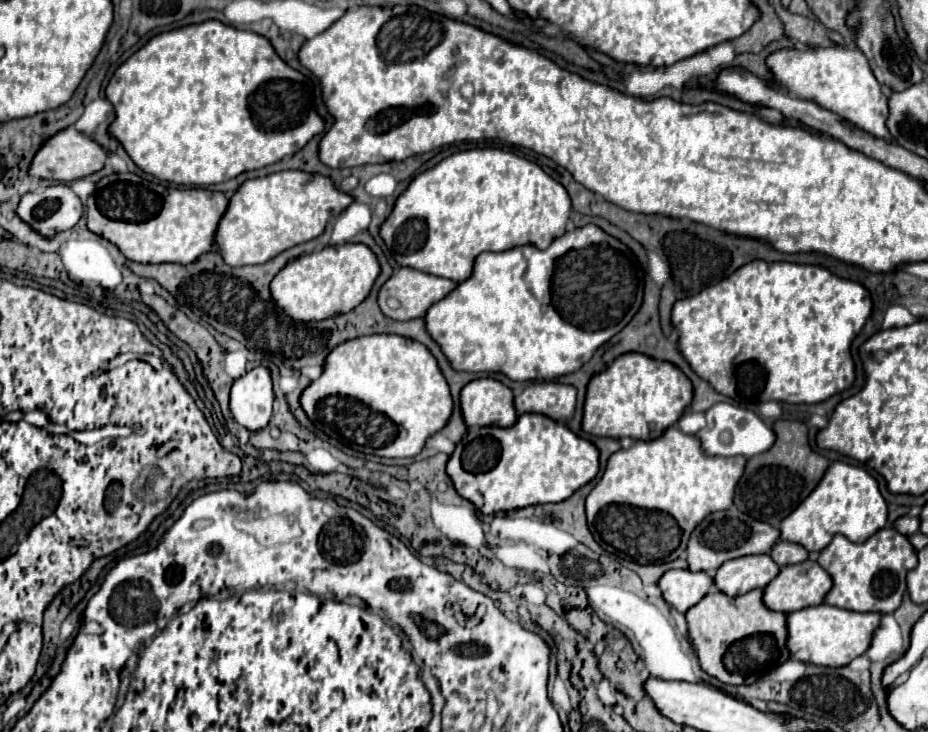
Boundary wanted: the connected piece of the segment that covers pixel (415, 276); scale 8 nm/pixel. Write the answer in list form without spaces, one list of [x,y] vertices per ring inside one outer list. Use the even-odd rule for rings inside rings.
[[[397,268],[391,278],[381,286],[379,294],[377,294],[377,304],[381,308],[381,312],[387,316],[387,318],[393,318],[393,320],[411,320],[411,318],[421,318],[425,316],[427,308],[435,302],[439,302],[447,292],[451,292],[457,284],[453,280],[447,280],[447,278],[439,278],[439,276],[431,276],[431,274],[425,274],[425,272],[419,272],[419,270],[413,270],[413,268]],[[389,298],[395,298],[399,302],[397,308],[389,308],[387,300]]]

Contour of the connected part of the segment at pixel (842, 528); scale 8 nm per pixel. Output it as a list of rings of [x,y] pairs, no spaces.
[[[833,462],[823,474],[817,488],[799,504],[779,526],[781,540],[801,544],[805,550],[823,550],[835,534],[847,536],[851,542],[863,542],[879,528],[887,526],[887,504],[873,476],[863,468]]]

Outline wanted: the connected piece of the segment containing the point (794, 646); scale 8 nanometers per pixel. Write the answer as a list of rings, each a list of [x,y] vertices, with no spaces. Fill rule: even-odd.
[[[817,604],[791,612],[787,614],[789,654],[793,660],[801,660],[805,664],[839,668],[853,660],[855,656],[861,656],[869,648],[873,630],[879,626],[879,620],[881,616],[875,612],[853,612],[829,604]]]

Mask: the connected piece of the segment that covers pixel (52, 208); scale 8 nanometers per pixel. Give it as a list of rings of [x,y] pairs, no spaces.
[[[67,184],[27,192],[17,206],[17,216],[43,238],[53,238],[59,232],[71,230],[81,214],[83,202]]]

